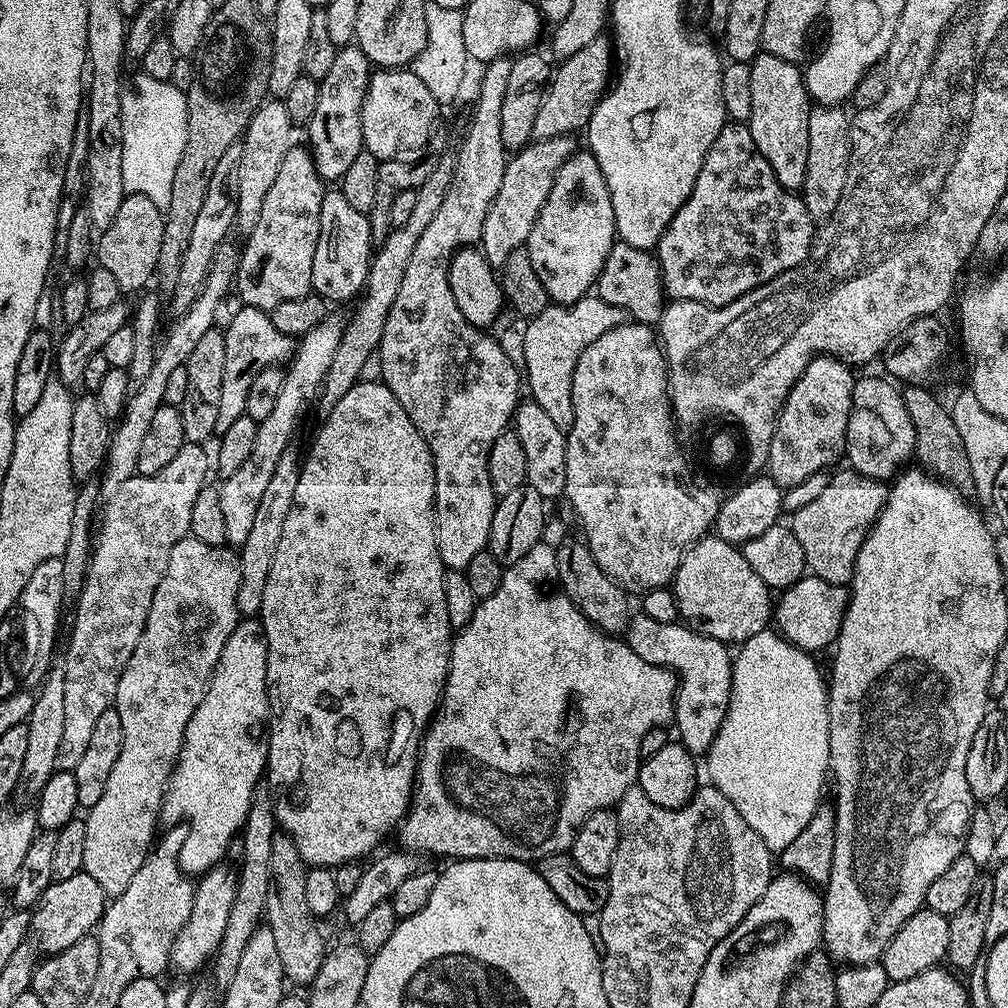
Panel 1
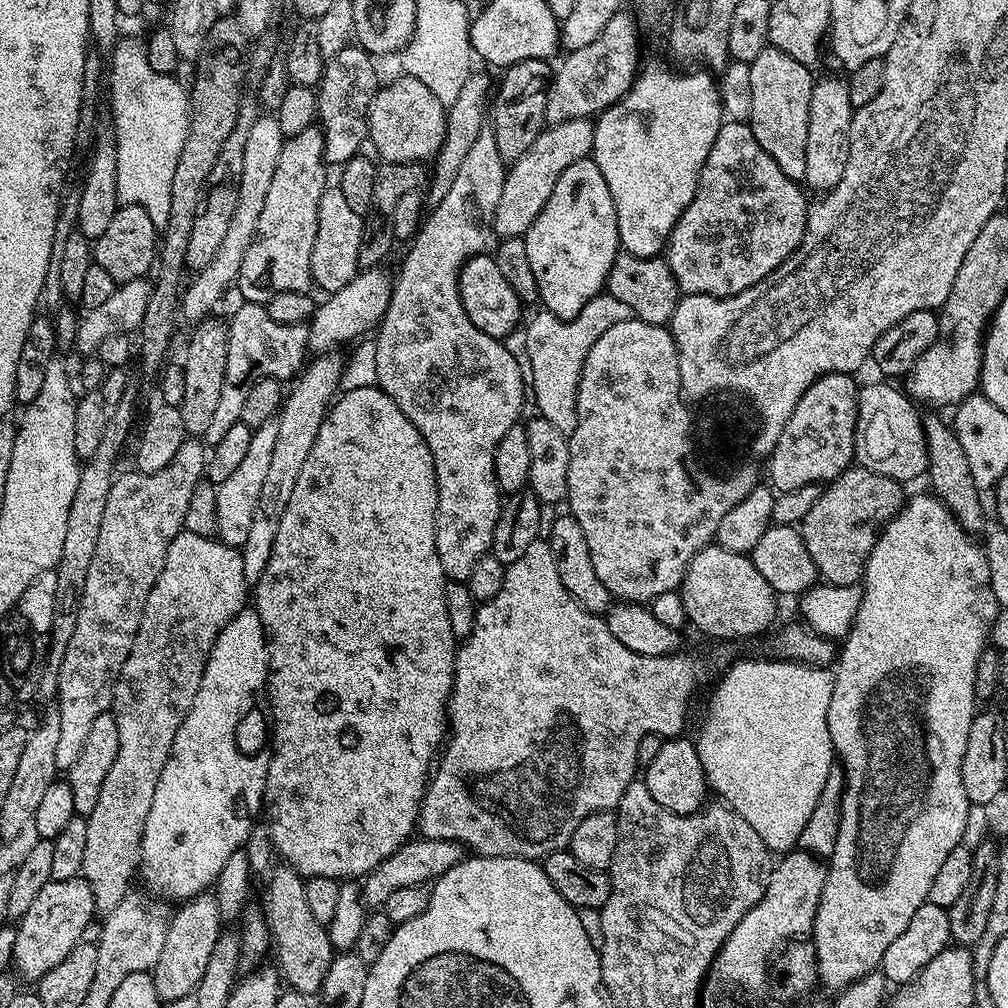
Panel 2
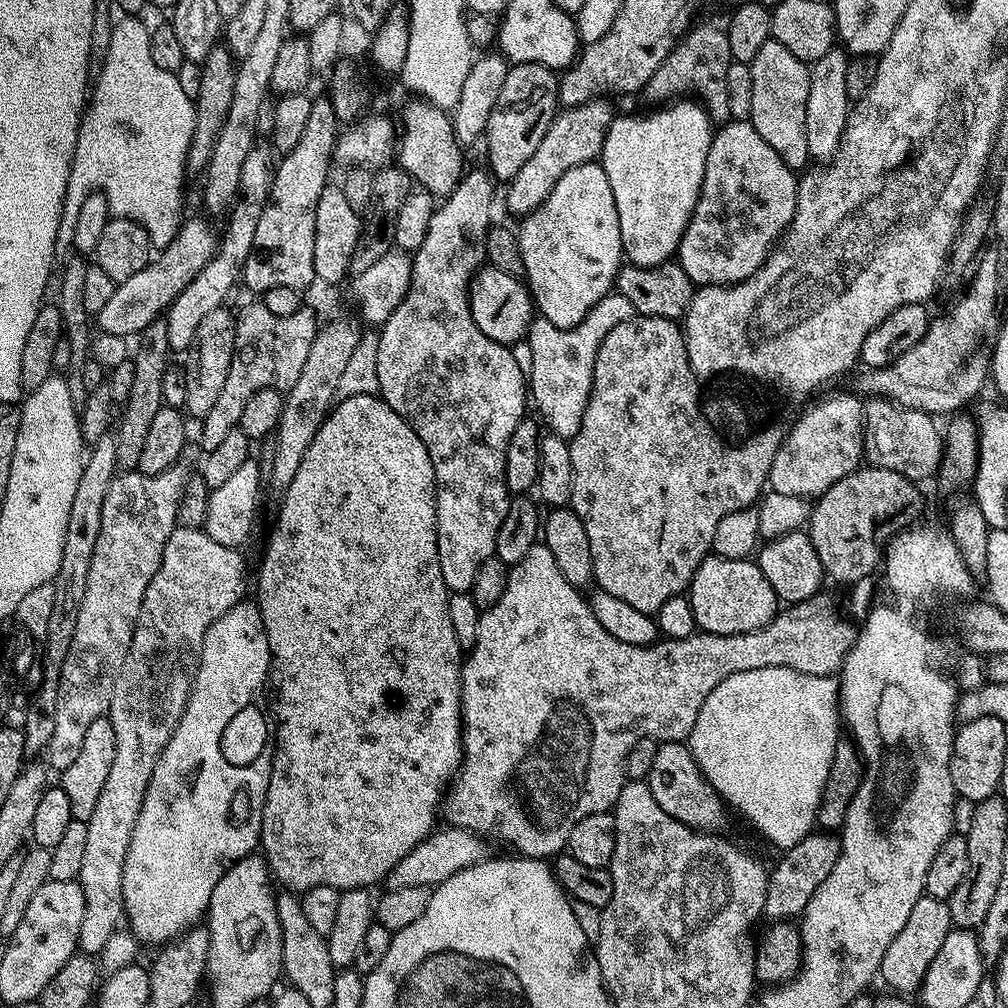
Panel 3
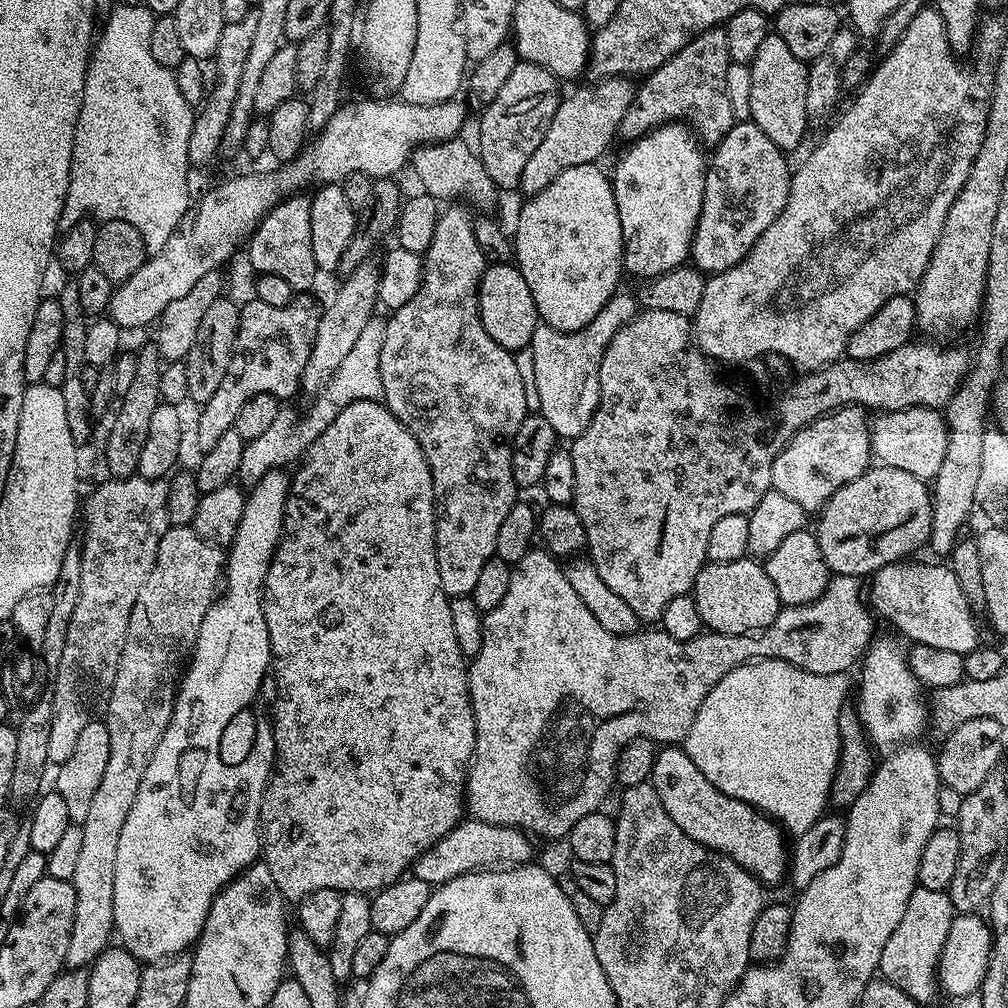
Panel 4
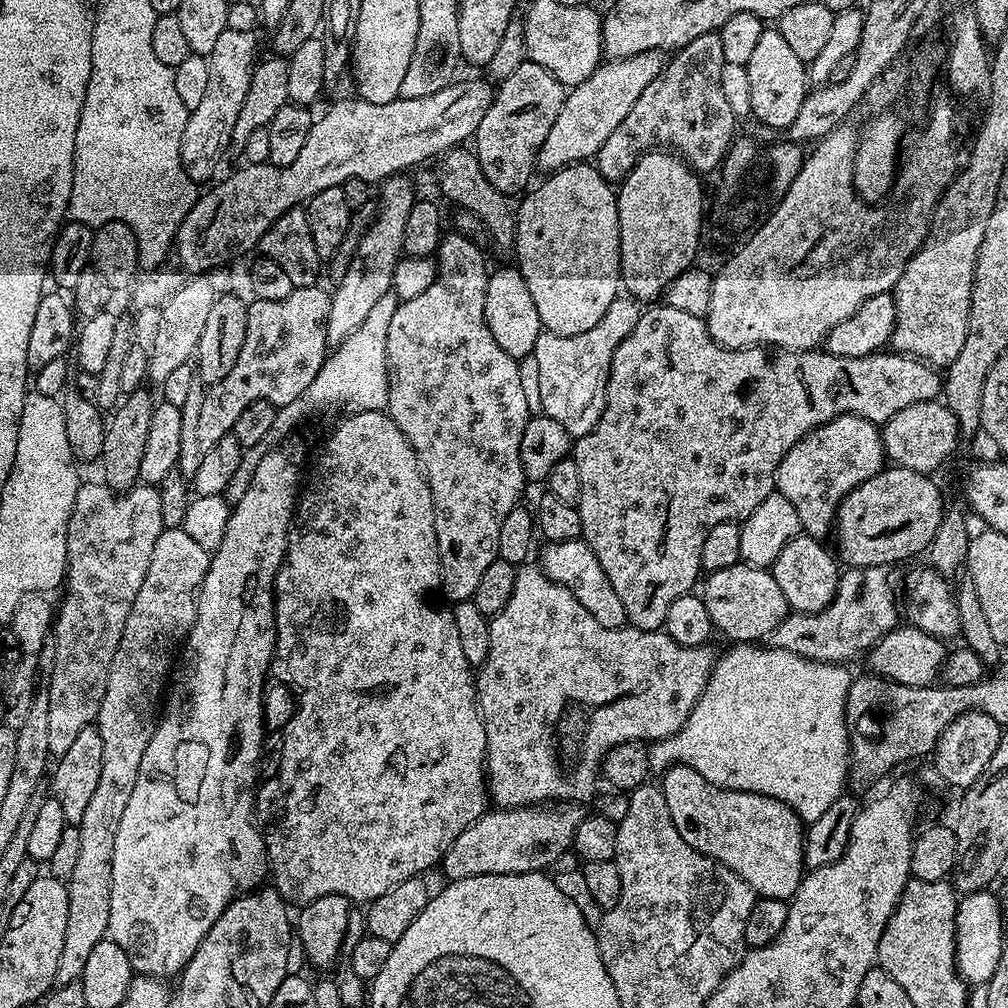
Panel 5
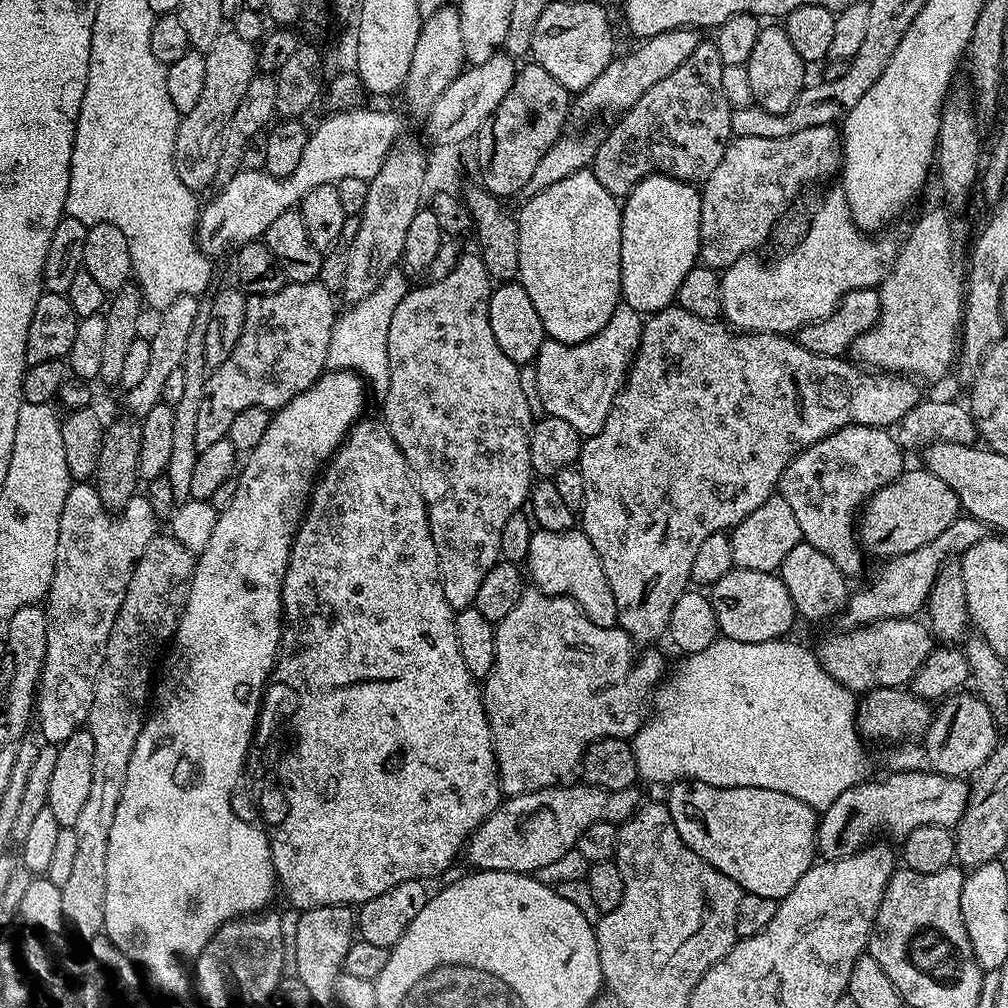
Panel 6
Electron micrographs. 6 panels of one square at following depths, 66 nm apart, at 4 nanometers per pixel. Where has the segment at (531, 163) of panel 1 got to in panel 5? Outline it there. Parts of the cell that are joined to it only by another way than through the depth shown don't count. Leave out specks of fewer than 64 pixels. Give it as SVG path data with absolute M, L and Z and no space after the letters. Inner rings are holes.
M643 51L630 58L603 61L590 78L569 89L565 95L562 110L558 112L554 126L550 126L550 134L546 134L546 142L542 142L536 155L537 169L551 174L565 164L591 161L602 142L614 134L614 129L638 102L642 91L658 78L664 65L663 53L658 51Z

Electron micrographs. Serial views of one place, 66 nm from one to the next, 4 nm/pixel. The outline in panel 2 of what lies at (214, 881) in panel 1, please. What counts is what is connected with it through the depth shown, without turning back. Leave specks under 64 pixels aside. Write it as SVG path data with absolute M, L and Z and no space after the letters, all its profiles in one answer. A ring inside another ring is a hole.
M215 895L195 896L193 900L183 901L177 908L180 909L174 912L168 922L166 942L162 942L162 954L158 954L158 962L151 971L154 990L158 990L158 998L163 1003L195 993L206 966L209 965L214 944L222 933L222 917Z

